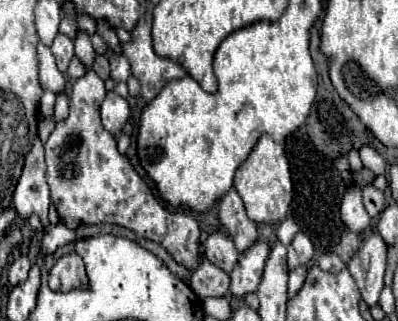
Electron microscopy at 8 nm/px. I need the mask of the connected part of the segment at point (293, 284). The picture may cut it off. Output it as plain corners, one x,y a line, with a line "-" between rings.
304,266
290,272
290,280
288,280
288,298
296,296
296,292
302,288
304,276
306,276
306,268
304,268

